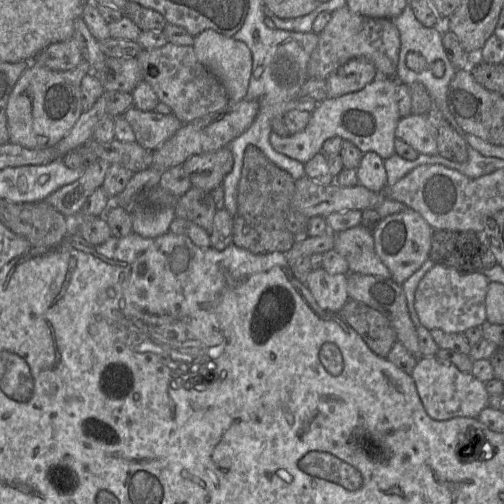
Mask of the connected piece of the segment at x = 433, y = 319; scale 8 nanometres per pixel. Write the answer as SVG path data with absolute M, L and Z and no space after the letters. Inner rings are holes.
M435 264L420 280L414 299L419 320L426 329L439 329L446 333L464 333L472 327L481 327L486 321L486 294L490 281L484 272L459 273L456 270Z

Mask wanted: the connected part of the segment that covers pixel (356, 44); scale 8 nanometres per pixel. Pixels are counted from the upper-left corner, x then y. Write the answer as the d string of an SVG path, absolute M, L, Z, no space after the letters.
M345 5L331 13L329 22L318 34L318 43L307 64L307 76L325 80L349 60L364 57L375 66L376 79L392 79L396 76L400 47L399 31L393 19L358 15Z

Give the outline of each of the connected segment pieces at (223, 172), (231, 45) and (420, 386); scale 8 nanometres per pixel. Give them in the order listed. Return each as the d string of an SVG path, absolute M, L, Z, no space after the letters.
M228 147L216 152L195 155L182 164L193 188L212 191L222 186L224 178L232 171L233 155Z
M205 30L194 38L193 48L198 60L224 86L228 95L229 105L244 100L252 70L252 54L246 44L214 30Z
M432 357L418 358L411 377L427 414L434 420L454 417L477 418L482 409L489 406L489 393L485 384L471 373L464 373L452 364L442 364Z

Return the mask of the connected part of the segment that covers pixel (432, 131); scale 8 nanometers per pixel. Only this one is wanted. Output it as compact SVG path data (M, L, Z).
M411 114L401 118L395 136L413 147L419 154L438 155L437 130L427 114Z

